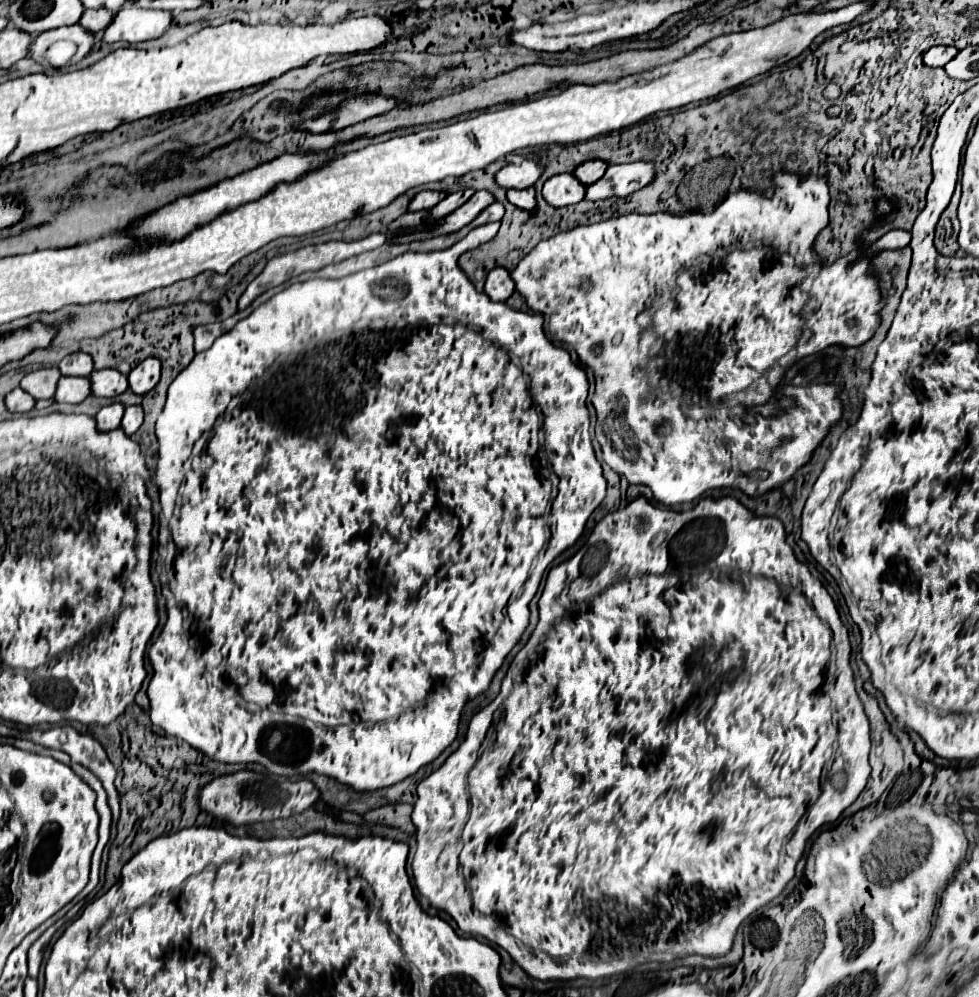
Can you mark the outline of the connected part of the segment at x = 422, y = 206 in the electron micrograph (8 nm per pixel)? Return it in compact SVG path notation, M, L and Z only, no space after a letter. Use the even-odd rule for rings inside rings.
M424 190L424 192L418 192L418 194L412 198L412 202L408 204L408 210L410 210L410 212L428 210L428 208L436 206L444 196L446 196L446 192L436 192L436 190Z

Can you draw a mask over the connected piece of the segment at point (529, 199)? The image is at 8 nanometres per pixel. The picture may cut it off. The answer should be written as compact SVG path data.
M524 188L524 190L508 190L508 200L510 204L522 208L522 210L532 210L536 206L534 198L534 188Z

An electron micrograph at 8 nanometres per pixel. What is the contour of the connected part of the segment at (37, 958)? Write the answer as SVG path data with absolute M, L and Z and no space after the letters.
M64 916L62 920L58 920L56 924L52 924L52 926L32 944L32 948L30 948L30 952L28 952L28 974L30 974L32 978L38 976L38 968L40 968L40 964L42 964L42 960L44 960L44 952L46 952L46 946L48 946L48 942L50 942L50 938L54 936L54 932L56 932L66 920L68 920L68 918Z

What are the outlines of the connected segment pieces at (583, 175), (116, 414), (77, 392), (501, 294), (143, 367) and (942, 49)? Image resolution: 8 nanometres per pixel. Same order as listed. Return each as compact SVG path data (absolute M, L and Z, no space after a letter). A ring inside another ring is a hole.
M588 160L588 162L582 162L576 170L574 170L574 176L582 182L582 184L592 184L596 180L600 180L600 176L604 176L608 164L602 162L602 160Z
M114 402L114 404L110 404L110 406L104 406L104 408L96 414L98 430L108 432L108 430L112 430L112 428L118 428L120 422L122 422L122 416L124 416L124 404Z
M62 376L58 380L56 388L56 402L68 402L68 404L78 404L90 394L90 378L74 378L74 376Z
M502 266L492 268L488 272L484 292L496 302L504 302L514 292L514 280L512 280L510 272L506 268L502 268Z
M146 358L142 360L128 376L130 390L136 394L150 392L160 380L160 360L158 358Z
M932 46L932 48L924 54L924 64L926 64L926 66L944 66L944 64L950 62L956 54L958 54L958 50L956 50L954 46Z

